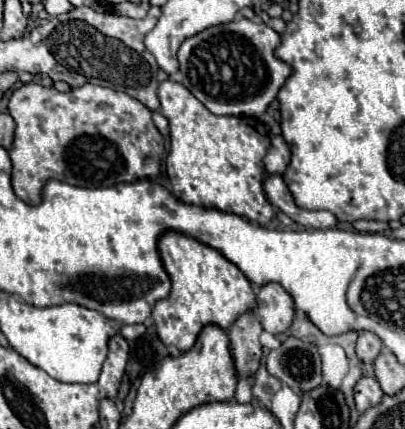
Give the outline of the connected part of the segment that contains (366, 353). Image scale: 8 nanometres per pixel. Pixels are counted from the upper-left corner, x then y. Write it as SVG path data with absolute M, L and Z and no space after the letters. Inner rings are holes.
M359 332L359 338L357 338L357 356L359 356L359 360L373 362L379 356L381 348L383 348L383 344L375 334Z

